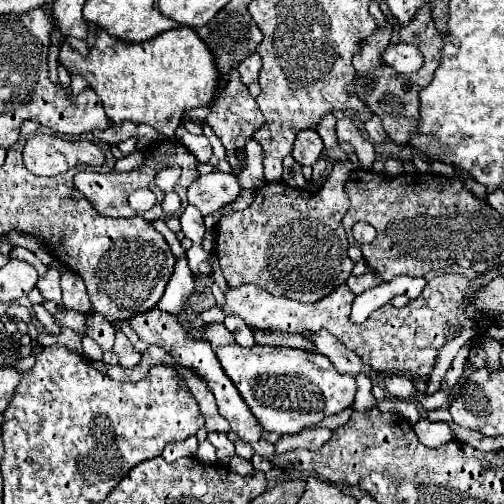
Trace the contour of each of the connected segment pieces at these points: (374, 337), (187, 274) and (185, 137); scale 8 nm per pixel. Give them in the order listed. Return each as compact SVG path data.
M440 275L434 277L430 285L424 287L420 297L412 299L406 307L398 309L392 303L386 303L376 313L372 313L362 325L356 325L350 321L354 293L346 283L332 291L328 297L314 303L302 303L288 297L274 297L266 289L260 289L254 283L246 283L240 287L228 287L224 291L222 311L226 315L238 315L252 331L284 331L298 333L310 339L306 333L318 333L320 329L328 329L338 341L342 341L348 349L360 355L362 361L372 365L378 373L410 373L412 377L428 379L434 371L438 351L446 343L448 325L457 325L460 331L472 329L476 331L476 337L482 337L494 325L492 317L468 317L466 305L472 293L472 279L464 275Z
M182 257L176 261L174 273L166 285L166 291L162 295L162 299L158 301L158 307L162 311L168 311L172 315L178 315L182 305L186 303L186 299L190 297L190 293L196 287L196 279L188 267L188 259Z
M182 125L178 127L176 131L176 137L196 155L198 161L208 161L212 151L210 151L210 143L208 143L208 137L206 135L190 135Z

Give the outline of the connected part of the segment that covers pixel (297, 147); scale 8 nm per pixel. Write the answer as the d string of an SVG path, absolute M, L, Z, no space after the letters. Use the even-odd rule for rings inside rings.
M300 131L294 141L292 155L300 165L314 165L322 149L324 149L324 143L316 131Z

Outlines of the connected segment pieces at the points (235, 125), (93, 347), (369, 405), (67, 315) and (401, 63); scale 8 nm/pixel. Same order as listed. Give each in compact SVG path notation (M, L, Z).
M232 73L232 81L228 83L228 89L224 89L224 93L218 97L216 105L212 107L212 113L208 117L208 125L212 127L212 131L220 137L222 145L226 147L226 151L228 151L228 163L232 165L232 173L238 173L244 167L244 163L238 163L236 151L244 149L244 145L252 139L254 131L264 125L264 115L256 107L254 97L250 95L248 87L240 81L238 73Z
M84 337L84 339L82 339L82 349L84 349L84 353L86 353L88 357L92 357L92 359L100 359L100 357L102 357L100 345L98 345L94 339L90 339L90 337Z
M358 377L358 391L356 391L356 401L354 401L354 413L366 413L376 407L376 399L372 395L372 383L368 377Z
M56 307L56 313L52 313L52 317L58 325L66 325L66 327L74 329L76 333L80 333L84 337L84 331L86 331L84 329L84 319L86 317L82 313L78 313L74 309L68 309L68 307Z
M408 43L388 45L388 49L384 51L384 61L388 67L392 67L404 75L416 73L424 65L422 53L416 49L416 45L408 45Z

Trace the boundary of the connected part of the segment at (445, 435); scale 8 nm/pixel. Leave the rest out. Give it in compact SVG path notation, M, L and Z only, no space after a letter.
M420 419L416 425L414 425L414 431L418 435L418 439L426 445L426 447L440 447L448 441L454 439L454 433L450 429L448 423L432 423L428 419Z

